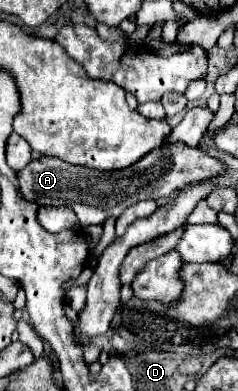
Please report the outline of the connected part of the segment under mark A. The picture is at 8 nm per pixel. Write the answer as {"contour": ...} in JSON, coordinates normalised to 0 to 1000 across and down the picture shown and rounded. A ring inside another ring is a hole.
{"contour":[[[714,366],[605,396],[597,412],[555,422],[555,432],[513,437],[395,437],[319,422],[286,422],[235,402],[143,407],[118,427],[76,437],[76,468],[92,478],[92,504],[109,514],[160,519],[168,529],[286,529],[319,545],[345,581],[437,575],[454,555],[504,555],[521,535],[597,509],[714,504],[731,488],[782,478],[790,468],[891,453],[933,422],[882,407],[866,391],[773,366]]]}

